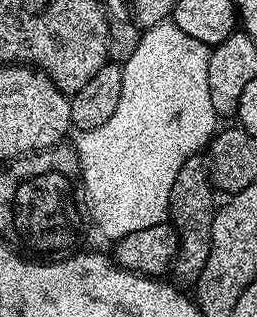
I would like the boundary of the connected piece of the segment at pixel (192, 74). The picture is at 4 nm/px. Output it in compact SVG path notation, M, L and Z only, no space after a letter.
M174 22L146 29L139 37L137 50L133 50L131 57L121 65L121 102L117 102L113 118L97 130L76 135L73 147L83 174L85 203L94 227L96 224L100 234L108 236L108 241L114 242L125 238L125 234L137 234L137 230L149 230L149 226L164 223L171 211L169 194L177 170L185 166L189 157L206 149L215 135L217 117L209 98L210 57L208 45L197 42L197 38L189 38L189 34Z

